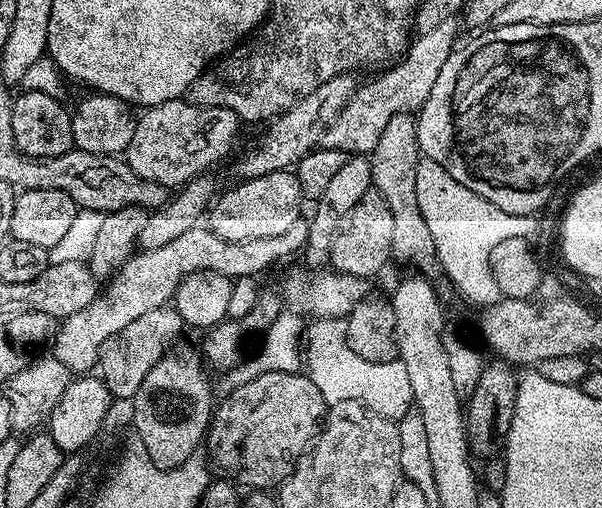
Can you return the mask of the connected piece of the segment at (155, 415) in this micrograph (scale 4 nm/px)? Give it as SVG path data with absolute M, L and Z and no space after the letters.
M177 345L174 352L164 354L150 368L130 399L132 422L136 425L135 437L144 445L144 450L159 470L178 468L199 451L196 450L199 446L201 449L214 413L209 371L197 351L195 354L190 347L182 345Z

